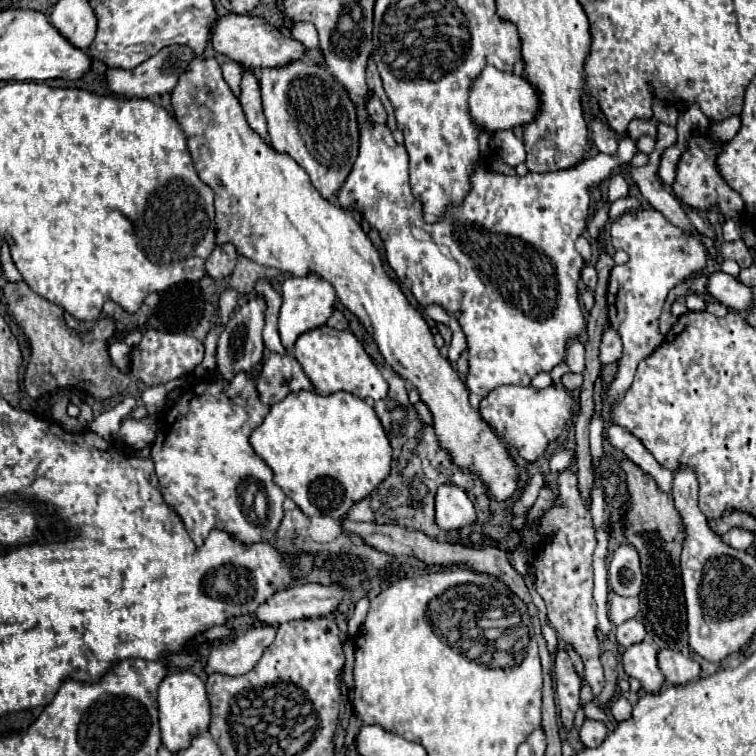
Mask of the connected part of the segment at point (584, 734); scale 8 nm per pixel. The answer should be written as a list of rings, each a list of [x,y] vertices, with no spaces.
[[[586,718],[580,728],[580,740],[584,742],[584,746],[600,746],[600,742],[604,742],[606,734],[608,734],[608,728],[602,720]]]

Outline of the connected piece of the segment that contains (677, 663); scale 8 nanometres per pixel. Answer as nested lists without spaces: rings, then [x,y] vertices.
[[[660,650],[658,666],[670,684],[686,684],[700,678],[700,664],[674,650]]]

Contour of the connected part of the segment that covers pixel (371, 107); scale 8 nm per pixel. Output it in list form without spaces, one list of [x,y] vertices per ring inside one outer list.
[[[370,96],[368,104],[366,104],[366,110],[368,110],[370,118],[372,118],[376,124],[386,124],[386,110],[384,110],[384,106],[382,106],[380,98]]]

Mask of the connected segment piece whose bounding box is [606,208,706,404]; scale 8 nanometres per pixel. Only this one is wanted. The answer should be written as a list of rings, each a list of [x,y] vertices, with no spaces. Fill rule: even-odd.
[[[654,208],[628,210],[618,216],[610,228],[610,240],[616,250],[624,250],[630,256],[624,266],[612,268],[608,284],[608,320],[624,342],[624,356],[618,360],[618,374],[606,392],[608,402],[612,404],[632,384],[638,362],[650,356],[664,342],[658,332],[658,316],[664,300],[678,282],[706,266],[706,246],[700,232],[672,224]]]

